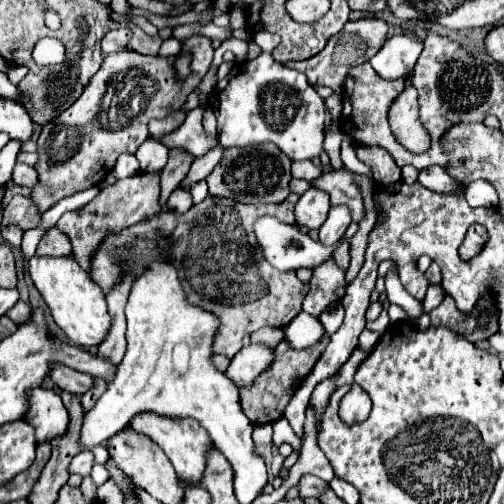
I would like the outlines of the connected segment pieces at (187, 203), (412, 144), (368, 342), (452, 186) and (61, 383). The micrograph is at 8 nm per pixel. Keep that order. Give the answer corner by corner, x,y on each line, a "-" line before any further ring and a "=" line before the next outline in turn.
175,189
175,191
171,193
171,199
167,201
167,207
169,207
171,211
175,211
175,213
185,213
185,211
191,209
191,205
193,205
191,193
185,191
185,189
=
407,87
389,107
389,123
395,139
411,153
429,149
429,135
419,121
419,101
415,87
=
365,329
363,333
361,333
361,337
359,337
359,347
365,347
365,349
373,349
375,347
375,343
379,341
379,333
373,333
373,331
369,331
369,329
=
439,165
423,169
419,173
419,183
437,193
453,193
453,191
461,189
459,183
445,171
445,167
439,167
=
55,367
51,371
51,379
59,389
63,389
71,395
87,393
93,387
93,381
95,381
91,375
83,375
75,369
69,369
69,367

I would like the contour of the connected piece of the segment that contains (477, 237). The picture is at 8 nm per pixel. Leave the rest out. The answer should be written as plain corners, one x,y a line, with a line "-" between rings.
471,225
471,229
465,235
463,245
459,247
459,255
465,261
471,261
471,257
475,257
485,243
487,243
487,231
481,225

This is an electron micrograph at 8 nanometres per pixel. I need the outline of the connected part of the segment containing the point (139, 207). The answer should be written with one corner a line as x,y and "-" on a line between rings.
141,173
141,175
133,175
129,179
119,179
115,185
99,191
99,195
91,203
87,203
87,207
83,207
81,213
77,213
77,211
63,213
55,227
59,231
67,233
67,237
73,245
75,261
79,263
79,267
83,271
89,273
91,257
95,255
95,249
107,239
107,235
115,235
131,225
137,225
139,221
147,221
161,213
160,193
159,173

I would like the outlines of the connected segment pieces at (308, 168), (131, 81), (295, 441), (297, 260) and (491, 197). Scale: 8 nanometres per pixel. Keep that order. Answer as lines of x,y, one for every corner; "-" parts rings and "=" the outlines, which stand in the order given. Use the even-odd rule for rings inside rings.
293,161
291,173
295,179
305,179
305,181
315,181
315,177
319,177
319,173
323,173
323,167
315,165
313,161
=
129,27
109,31
103,41
105,61
97,75
91,77
83,95
57,119
43,127
39,135
39,183
35,185
31,199
45,213
59,199
69,197
77,191
99,185
115,167
121,153
135,153
139,145
149,137
147,123
153,117
167,117
177,111
191,89
195,89
213,61
211,39
195,35
183,41
183,49
193,55
191,75
187,81
179,81
173,69
173,57
147,57
125,49
131,39
-
107,95
107,111
103,111
103,97
=
281,417
273,423
273,445
281,445
281,443
291,443
293,449
297,451
297,455
299,455
299,451
301,451
299,437
293,433
293,429
285,421
285,417
=
261,217
257,219
255,223
255,233
257,233
257,241
263,249
263,255
265,259
275,267
275,269
281,269
281,271
287,271
287,269
301,269
301,267
317,267
321,265
323,261
329,261
337,249
337,245
321,245
315,237
311,237
307,231
299,231
297,225
285,225
281,223
279,219
275,217
=
475,181
465,189
465,199
471,207
497,207
497,193
485,181

